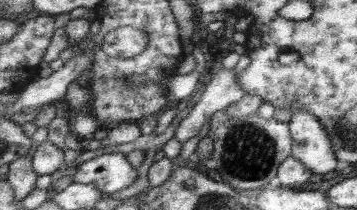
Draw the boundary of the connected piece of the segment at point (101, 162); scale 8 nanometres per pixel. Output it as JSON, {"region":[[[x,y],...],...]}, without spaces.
{"region":[[[121,152],[97,156],[76,168],[74,182],[95,186],[101,193],[113,194],[133,184],[138,174]]]}

